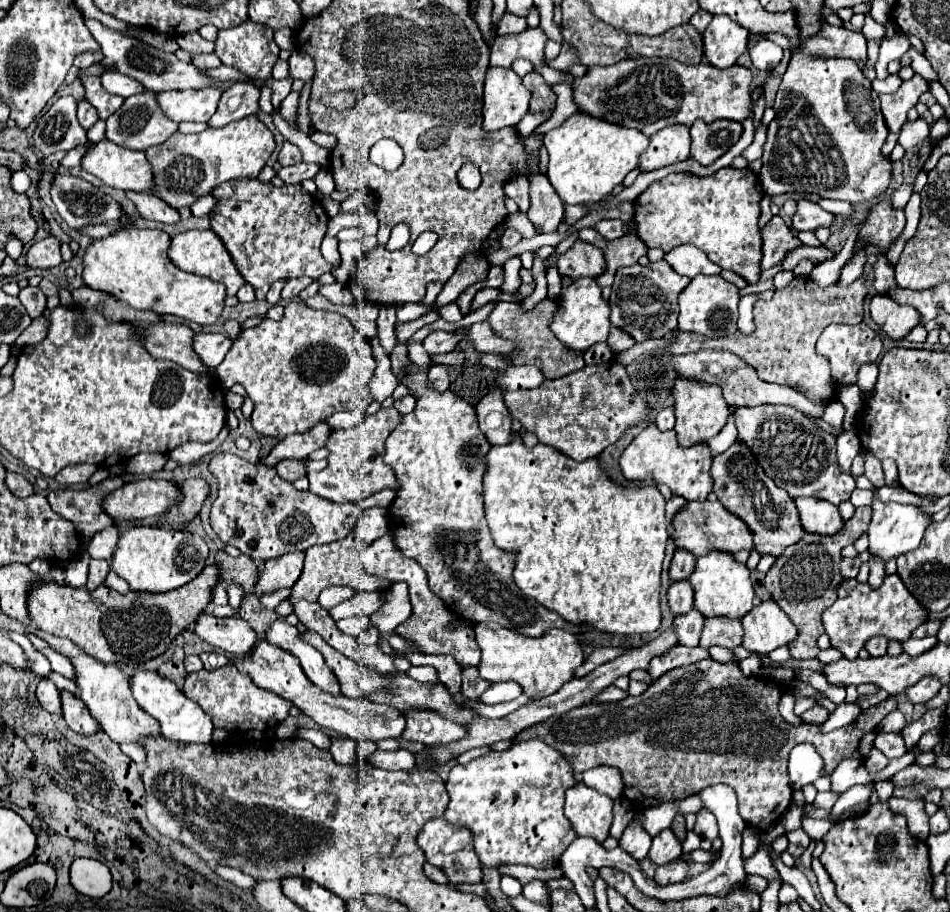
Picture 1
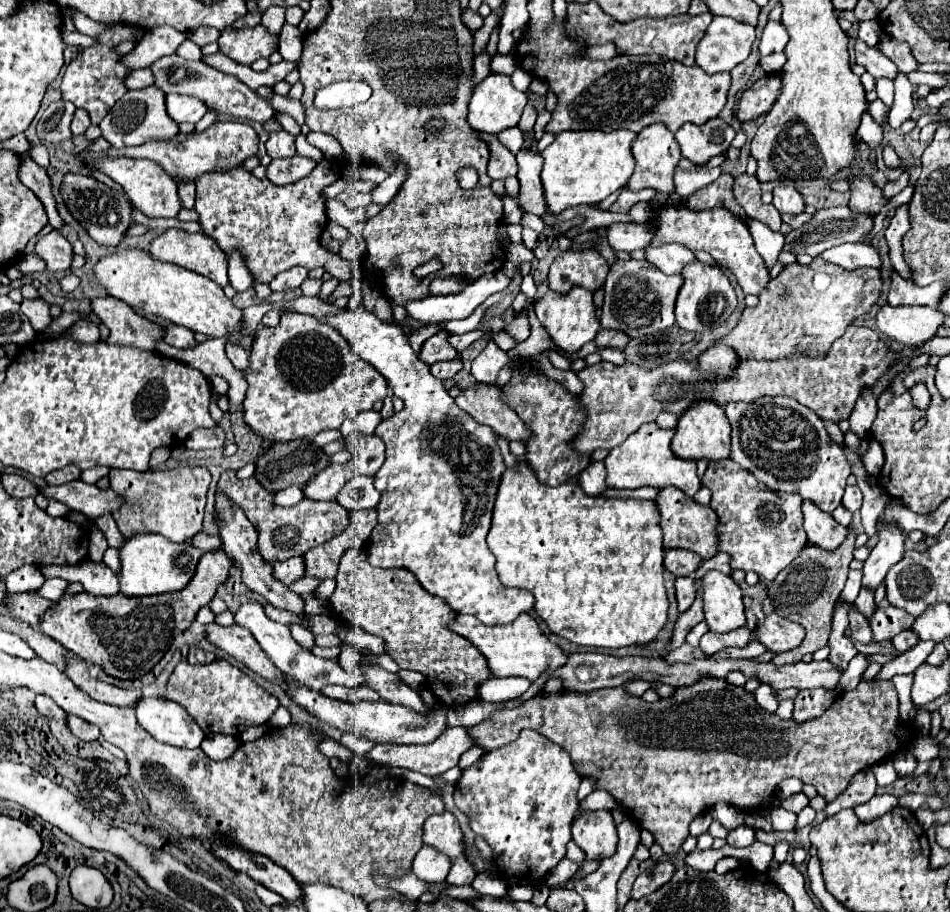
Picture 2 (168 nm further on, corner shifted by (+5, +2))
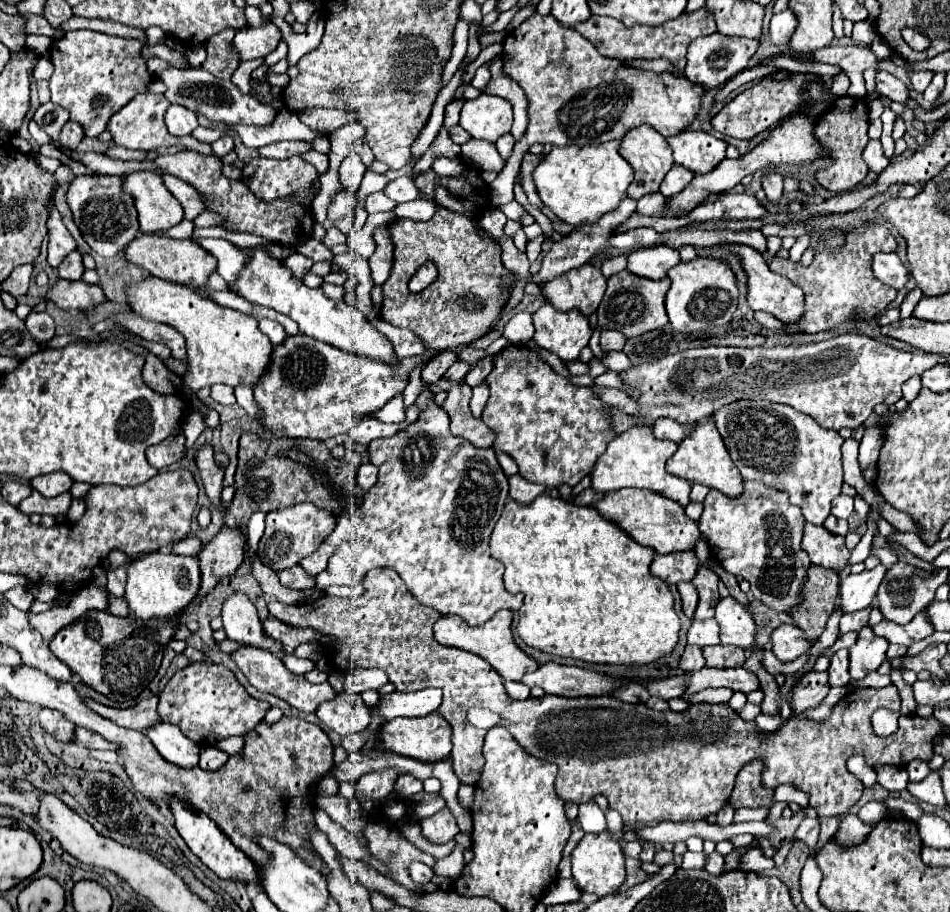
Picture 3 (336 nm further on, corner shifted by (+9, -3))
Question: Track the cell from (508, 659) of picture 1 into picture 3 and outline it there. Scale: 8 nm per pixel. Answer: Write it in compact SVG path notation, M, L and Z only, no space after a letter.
M503 609L493 619L489 619L489 623L483 623L483 625L477 625L477 627L467 625L457 615L447 615L447 617L441 617L435 623L433 629L435 629L435 639L441 645L449 645L449 647L457 647L457 649L465 649L469 653L475 653L475 655L483 657L503 679L521 681L525 673L537 671L539 663L533 657L529 657L523 649L517 647L517 643L513 639L511 623L513 623L513 613L507 611L507 609Z

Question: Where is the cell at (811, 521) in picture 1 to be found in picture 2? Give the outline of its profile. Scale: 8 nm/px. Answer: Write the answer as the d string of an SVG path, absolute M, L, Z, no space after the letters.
M803 502L803 514L809 544L815 544L823 550L835 550L847 538L847 528L835 522L831 514L819 510L813 502Z

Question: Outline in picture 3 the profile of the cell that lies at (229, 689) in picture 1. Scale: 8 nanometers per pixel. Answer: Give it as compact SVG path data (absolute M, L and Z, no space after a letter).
M191 663L179 669L159 695L159 717L165 723L175 723L195 743L217 743L229 735L247 735L253 731L269 711L267 701L253 699L237 677L223 665L215 663Z

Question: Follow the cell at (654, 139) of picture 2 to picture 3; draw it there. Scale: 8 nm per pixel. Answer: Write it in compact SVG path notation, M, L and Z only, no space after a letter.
M649 125L629 131L629 135L621 141L619 153L635 171L635 179L627 189L631 199L641 199L647 193L659 191L667 171L673 165L669 143Z

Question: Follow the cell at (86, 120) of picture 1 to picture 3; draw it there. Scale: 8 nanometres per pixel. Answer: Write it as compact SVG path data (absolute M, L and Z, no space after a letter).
M69 121L69 123L63 127L61 135L59 135L59 143L61 143L63 147L75 149L75 147L81 143L81 139L83 139L83 137L85 137L85 133L83 133L81 125L79 125L79 123Z

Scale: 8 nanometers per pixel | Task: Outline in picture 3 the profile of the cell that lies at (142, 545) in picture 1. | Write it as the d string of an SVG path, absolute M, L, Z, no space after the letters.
M143 553L137 559L127 563L127 589L125 601L133 617L151 619L151 617L175 617L181 613L199 589L199 563L197 557L185 557L175 553Z

